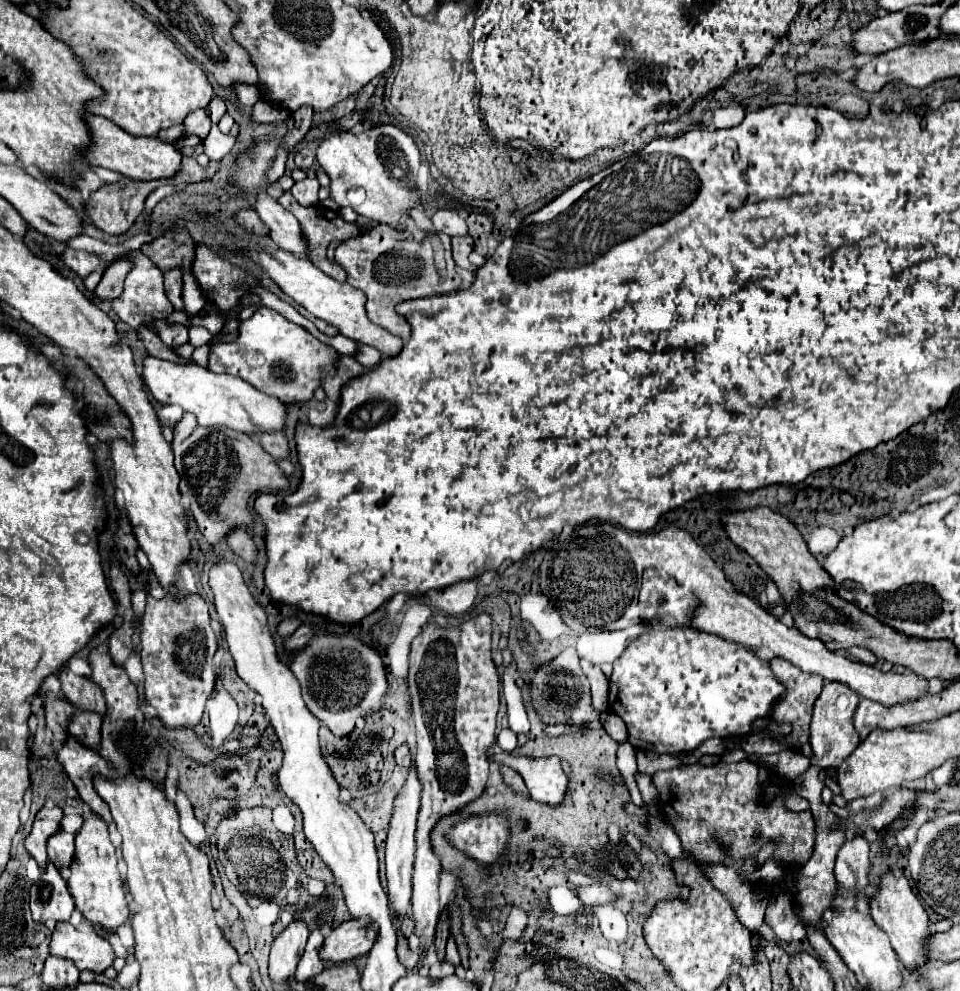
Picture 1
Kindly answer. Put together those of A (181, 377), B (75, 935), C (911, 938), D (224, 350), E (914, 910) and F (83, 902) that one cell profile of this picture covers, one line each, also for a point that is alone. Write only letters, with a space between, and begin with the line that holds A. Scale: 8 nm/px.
A
B
C E
D
F

